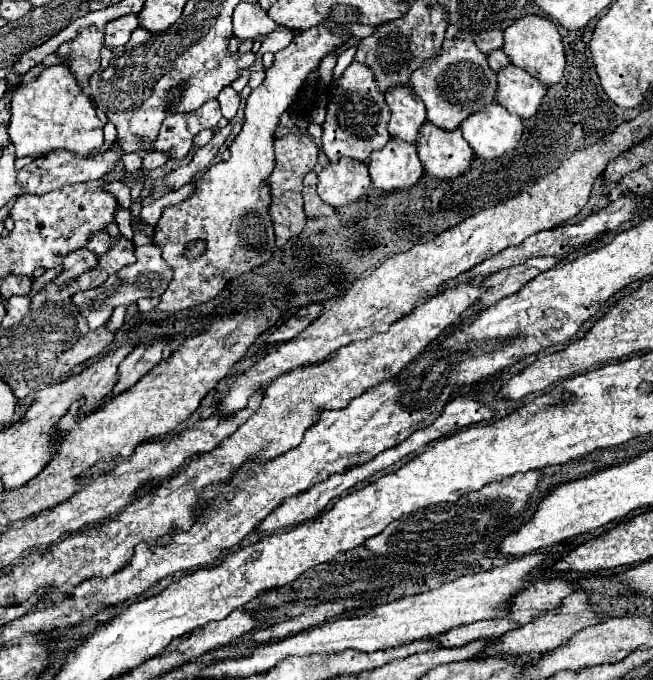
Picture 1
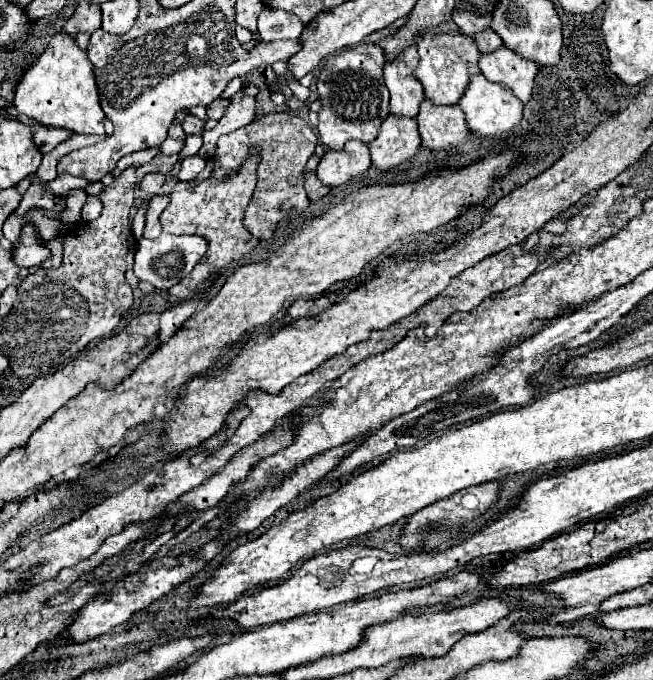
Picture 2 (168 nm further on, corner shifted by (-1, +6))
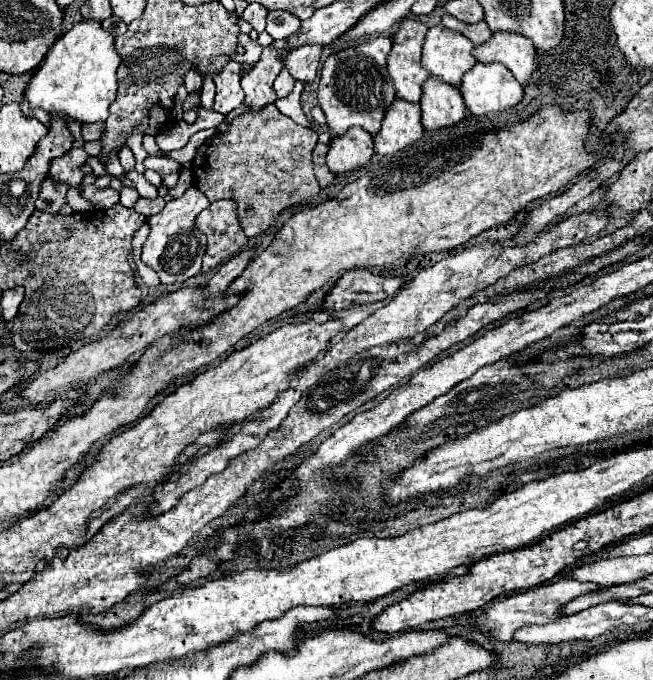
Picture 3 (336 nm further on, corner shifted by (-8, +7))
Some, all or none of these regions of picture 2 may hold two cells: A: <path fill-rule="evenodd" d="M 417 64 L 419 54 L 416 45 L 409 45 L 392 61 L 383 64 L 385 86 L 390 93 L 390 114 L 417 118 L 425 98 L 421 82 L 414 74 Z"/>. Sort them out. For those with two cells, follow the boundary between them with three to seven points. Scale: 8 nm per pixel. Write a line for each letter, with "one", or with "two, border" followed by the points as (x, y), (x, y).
A: one

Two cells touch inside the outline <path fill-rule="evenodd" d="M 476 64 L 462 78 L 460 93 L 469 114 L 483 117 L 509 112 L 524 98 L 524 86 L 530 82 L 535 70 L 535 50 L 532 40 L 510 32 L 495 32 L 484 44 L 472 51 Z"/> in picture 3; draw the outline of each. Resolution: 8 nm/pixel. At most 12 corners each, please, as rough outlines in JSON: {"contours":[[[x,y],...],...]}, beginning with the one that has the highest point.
{"contours":[[[495,32],[472,54],[504,64],[524,87],[537,50],[527,36]],[[477,61],[460,93],[469,114],[509,112],[524,87],[504,64]]]}

